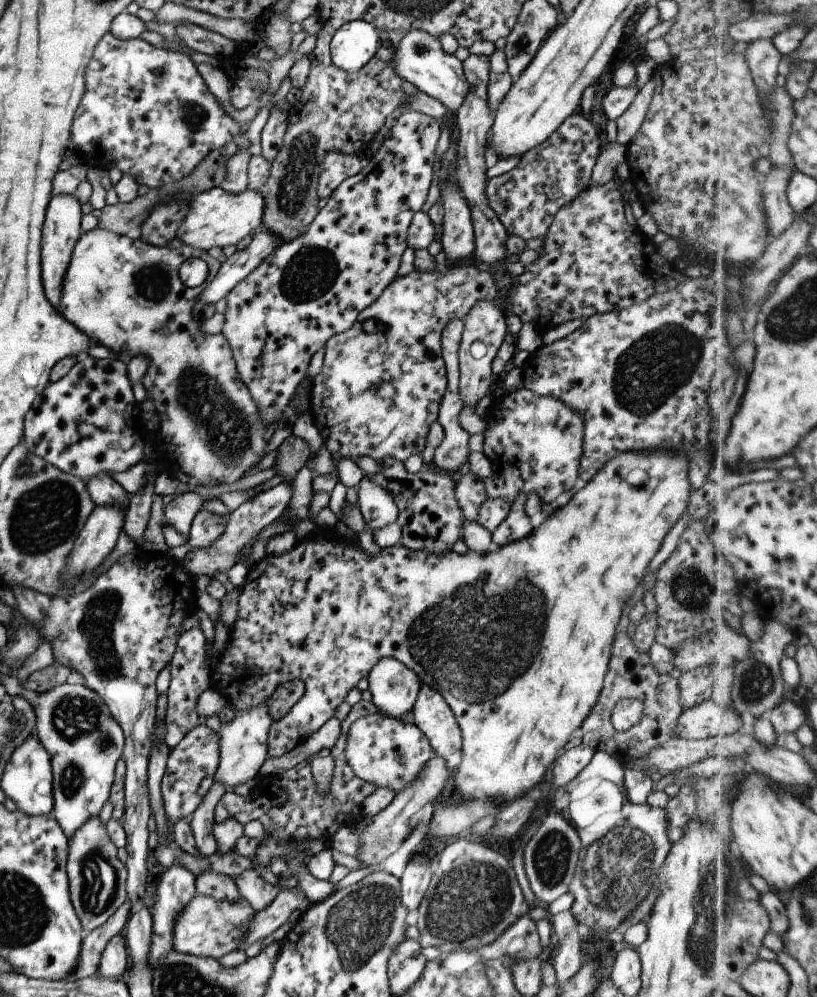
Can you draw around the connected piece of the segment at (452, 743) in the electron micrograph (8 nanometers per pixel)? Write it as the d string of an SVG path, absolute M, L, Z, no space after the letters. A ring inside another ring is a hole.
M421 684L412 710L412 724L424 735L437 757L446 759L455 750L460 750L460 729L444 699L429 686Z

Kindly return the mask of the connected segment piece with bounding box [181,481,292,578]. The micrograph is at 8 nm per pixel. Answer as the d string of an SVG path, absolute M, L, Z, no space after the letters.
M282 482L262 493L257 493L238 508L235 508L224 524L224 532L207 548L191 549L187 552L185 559L181 561L185 570L195 575L213 576L213 572L226 572L236 561L242 549L259 534L265 526L272 524L276 519L281 518L285 511L292 490L289 483Z

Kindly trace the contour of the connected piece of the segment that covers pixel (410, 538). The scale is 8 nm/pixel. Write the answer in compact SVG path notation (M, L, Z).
M390 457L383 458L379 463L382 470L367 476L389 492L395 502L398 511L395 523L399 526L401 536L397 545L413 551L423 550L435 557L451 551L453 544L462 539L464 526L464 517L454 496L456 475L444 473L431 466L422 468L416 474L409 474L403 462Z

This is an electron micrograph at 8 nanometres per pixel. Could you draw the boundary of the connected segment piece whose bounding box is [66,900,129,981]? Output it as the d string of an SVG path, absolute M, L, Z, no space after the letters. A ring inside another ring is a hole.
M125 900L124 904L104 924L85 933L75 973L72 972L72 976L66 979L67 981L97 974L101 952L113 936L123 931L128 911L129 904Z

